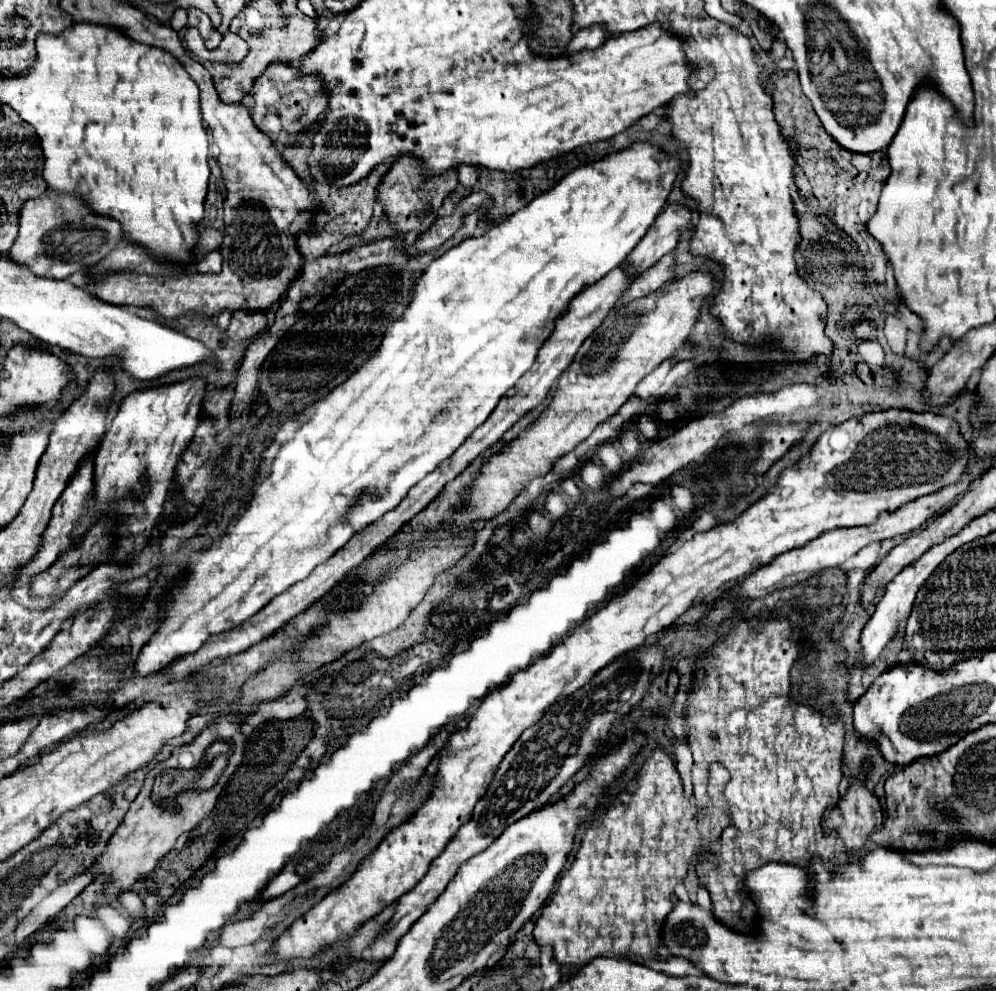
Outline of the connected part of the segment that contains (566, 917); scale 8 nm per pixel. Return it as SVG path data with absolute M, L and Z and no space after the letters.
M653 748L635 776L635 788L619 792L601 814L601 820L585 832L571 868L561 876L553 900L535 922L533 934L537 944L549 944L553 948L555 960L563 966L563 972L575 972L575 966L587 964L597 956L619 958L637 954L645 960L657 958L655 950L661 942L659 930L673 908L673 888L683 882L695 850L701 848L697 816L699 808L685 794L673 758L665 750Z

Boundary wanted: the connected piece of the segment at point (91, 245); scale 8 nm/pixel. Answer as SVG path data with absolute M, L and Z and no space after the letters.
M47 190L39 198L29 200L21 206L21 210L19 210L19 236L17 236L15 244L9 248L7 260L27 266L37 276L67 280L71 274L75 274L79 270L85 270L89 266L97 266L111 250L115 250L115 246L119 244L121 238L123 238L123 232L115 220L89 214L87 206L77 196L71 196L71 194L55 196L51 190Z

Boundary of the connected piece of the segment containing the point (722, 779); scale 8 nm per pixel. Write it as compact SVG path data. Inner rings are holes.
M713 762L709 766L709 782L713 784L715 782L715 796L721 798L721 790L725 786L725 782L729 780L729 772L719 764L719 762Z

